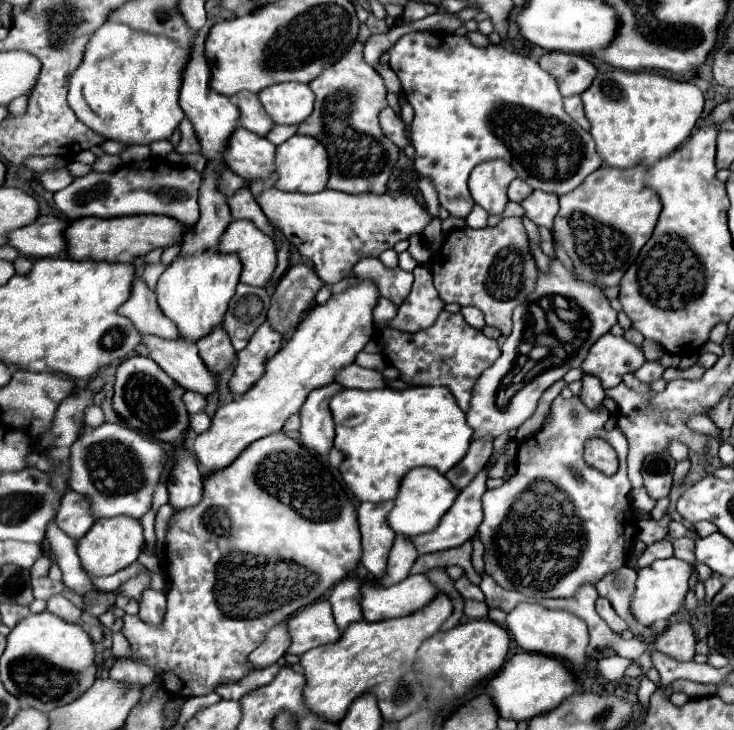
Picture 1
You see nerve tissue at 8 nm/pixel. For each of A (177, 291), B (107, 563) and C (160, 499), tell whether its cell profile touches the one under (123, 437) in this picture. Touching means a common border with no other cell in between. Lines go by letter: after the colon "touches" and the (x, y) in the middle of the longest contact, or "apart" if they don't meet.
A: apart
B: touches (119, 515)
C: touches (153, 493)

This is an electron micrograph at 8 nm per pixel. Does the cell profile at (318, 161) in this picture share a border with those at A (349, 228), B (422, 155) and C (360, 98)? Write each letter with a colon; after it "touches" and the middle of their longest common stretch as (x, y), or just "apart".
A: touches (298, 191)
B: apart
C: touches (325, 149)

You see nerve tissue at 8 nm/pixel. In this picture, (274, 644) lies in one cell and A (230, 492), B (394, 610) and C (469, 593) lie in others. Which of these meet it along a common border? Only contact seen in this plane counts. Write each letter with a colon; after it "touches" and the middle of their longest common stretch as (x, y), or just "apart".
A: touches (259, 644)
B: apart
C: apart

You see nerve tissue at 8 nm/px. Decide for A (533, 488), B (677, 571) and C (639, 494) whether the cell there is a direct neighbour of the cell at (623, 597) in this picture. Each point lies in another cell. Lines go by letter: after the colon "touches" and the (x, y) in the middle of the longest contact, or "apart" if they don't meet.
A: touches (609, 573)
B: touches (632, 599)
C: apart

